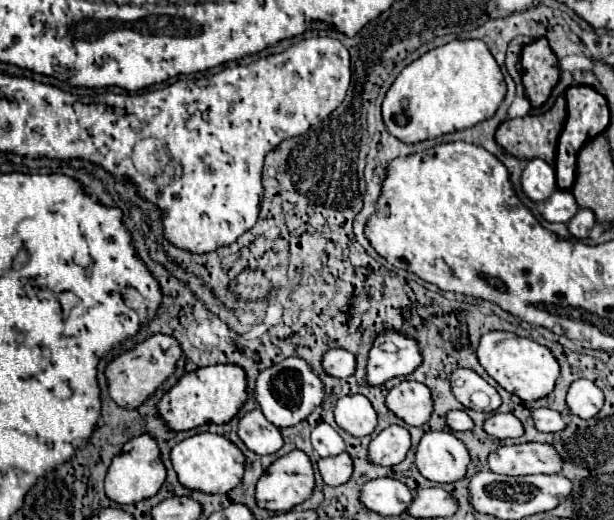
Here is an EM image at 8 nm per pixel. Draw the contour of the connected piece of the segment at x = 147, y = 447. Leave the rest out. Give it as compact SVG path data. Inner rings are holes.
M140 434L128 440L122 452L112 460L110 470L106 474L106 496L118 504L134 504L154 496L164 480L166 468L160 460L160 448L156 446L156 440L150 434Z

